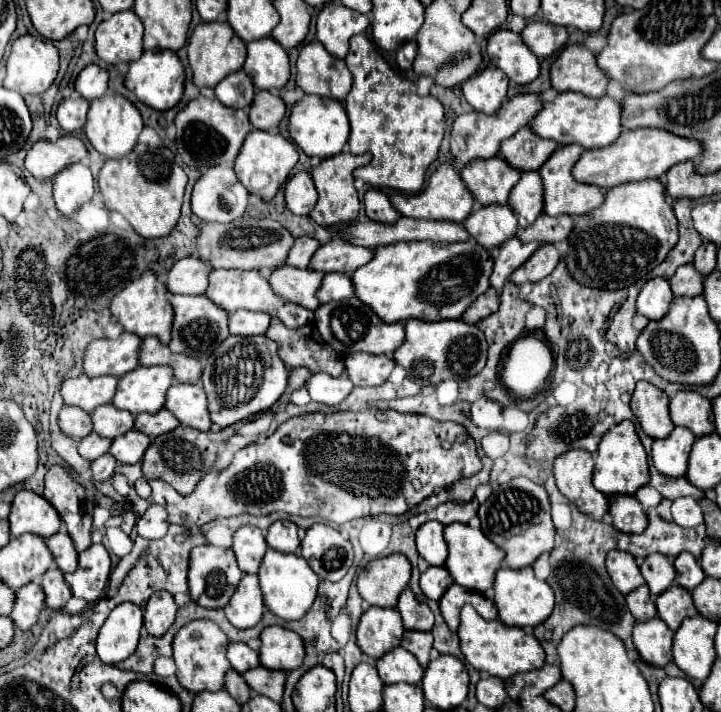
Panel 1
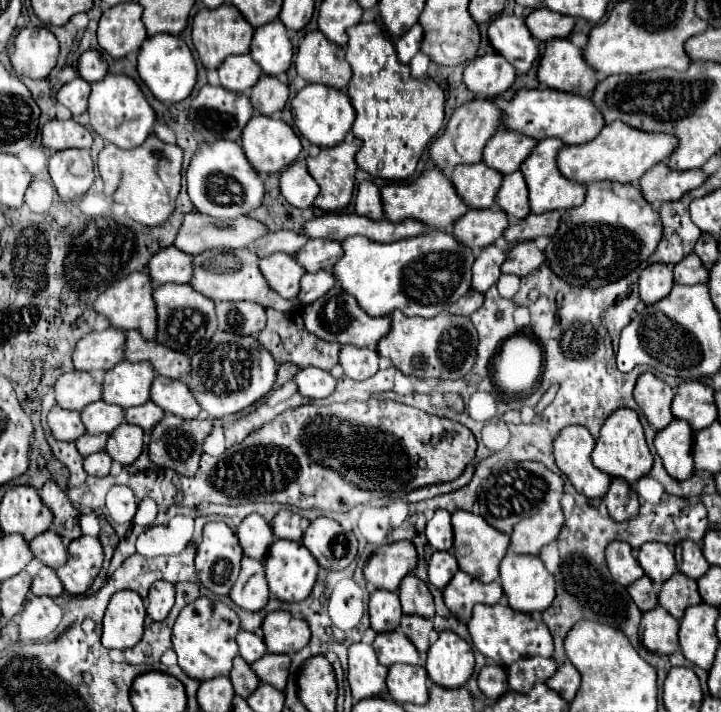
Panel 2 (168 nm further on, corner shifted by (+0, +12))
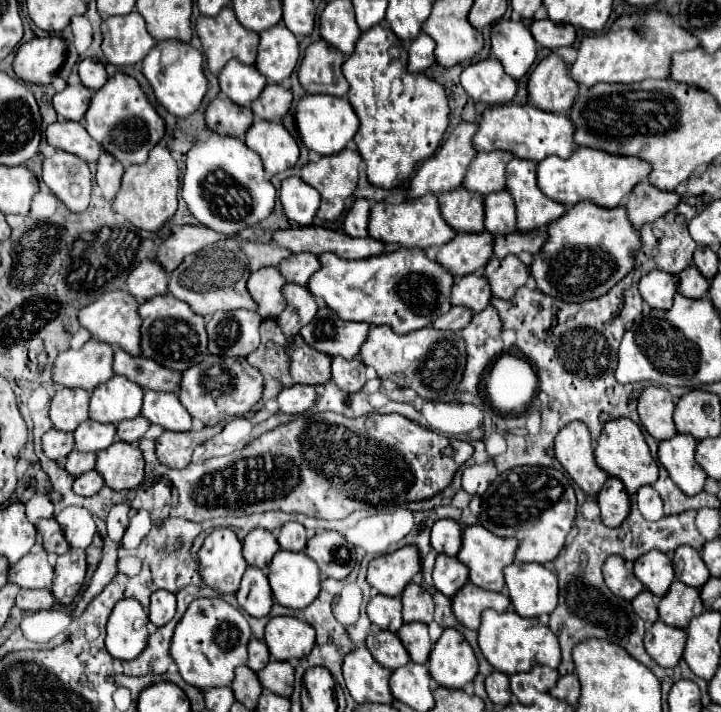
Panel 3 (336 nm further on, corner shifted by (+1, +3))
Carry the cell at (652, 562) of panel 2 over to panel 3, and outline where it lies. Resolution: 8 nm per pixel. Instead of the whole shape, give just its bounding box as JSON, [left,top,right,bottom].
[633,549,675,597]

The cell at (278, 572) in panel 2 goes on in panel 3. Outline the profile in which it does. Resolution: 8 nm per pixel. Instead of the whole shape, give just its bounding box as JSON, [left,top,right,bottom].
[269,549,321,609]

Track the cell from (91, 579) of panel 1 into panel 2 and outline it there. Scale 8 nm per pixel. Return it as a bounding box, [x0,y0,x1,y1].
[56,536,104,596]

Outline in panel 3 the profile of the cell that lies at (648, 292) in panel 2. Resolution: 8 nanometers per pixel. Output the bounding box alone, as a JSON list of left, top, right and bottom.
[639,271,677,309]

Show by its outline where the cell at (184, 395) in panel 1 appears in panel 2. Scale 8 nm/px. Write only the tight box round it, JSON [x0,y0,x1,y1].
[150,376,200,420]

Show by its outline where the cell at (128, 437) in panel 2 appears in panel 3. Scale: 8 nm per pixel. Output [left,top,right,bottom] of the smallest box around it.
[95,441,143,491]

